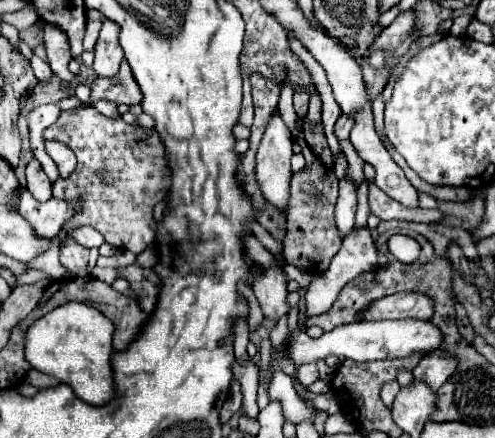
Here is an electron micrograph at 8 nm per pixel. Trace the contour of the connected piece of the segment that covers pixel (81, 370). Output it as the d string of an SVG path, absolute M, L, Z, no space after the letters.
M64 303L36 319L24 335L24 357L32 369L70 385L74 393L90 403L102 405L114 397L110 371L110 339L114 325L96 307L86 303Z

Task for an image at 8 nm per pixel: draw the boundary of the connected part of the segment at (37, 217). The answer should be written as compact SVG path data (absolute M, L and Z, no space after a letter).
M28 191L20 197L18 213L30 223L32 231L40 239L48 239L60 233L66 219L70 219L78 209L78 203L66 203L58 199L50 199L46 203L38 203Z

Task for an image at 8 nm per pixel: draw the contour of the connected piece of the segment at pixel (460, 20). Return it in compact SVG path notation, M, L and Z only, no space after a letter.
M462 15L462 17L456 17L454 23L452 23L452 29L450 29L450 35L452 37L462 37L464 31L466 31L466 25L470 21L470 15Z

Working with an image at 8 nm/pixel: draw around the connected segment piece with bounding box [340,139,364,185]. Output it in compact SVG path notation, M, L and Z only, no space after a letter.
M348 139L340 141L340 147L342 147L342 151L344 151L346 159L348 159L348 175L352 177L352 181L356 185L360 185L360 181L364 179L364 173L362 173L364 159L358 155L358 151L354 151L354 147L352 147L352 143Z

